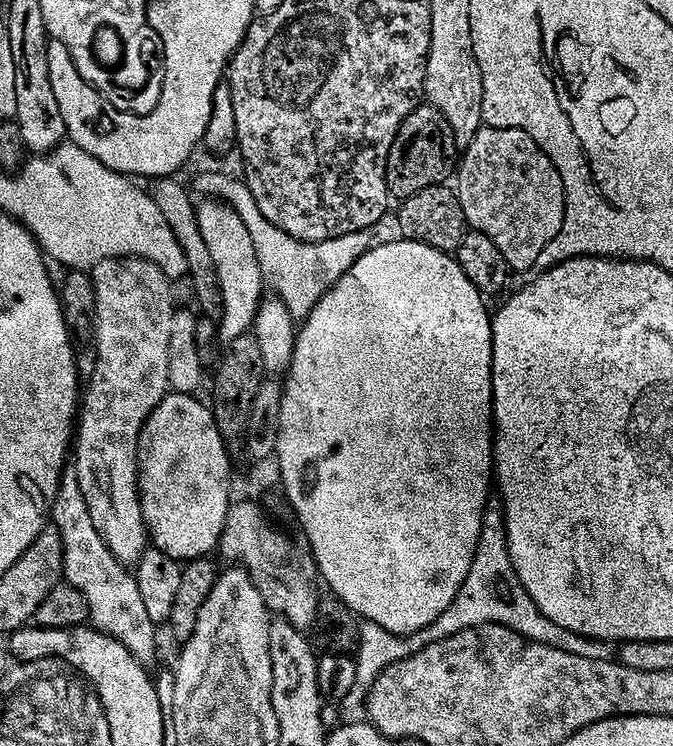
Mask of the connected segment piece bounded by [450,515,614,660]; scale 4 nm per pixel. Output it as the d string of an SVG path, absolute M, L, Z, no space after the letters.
M489 515L482 526L482 534L478 542L478 550L474 562L470 566L470 574L464 579L450 609L450 626L452 632L465 632L471 628L481 628L484 624L501 624L503 628L514 630L518 635L533 640L535 644L554 646L558 650L566 650L570 654L578 654L578 658L594 658L595 660L612 660L614 648L611 643L602 640L587 640L584 636L574 634L570 630L562 630L526 594L518 574L512 569L512 560L508 557L508 534L504 521L499 515Z

